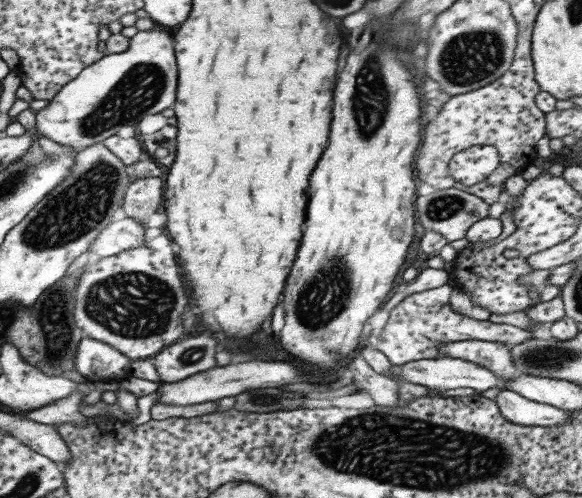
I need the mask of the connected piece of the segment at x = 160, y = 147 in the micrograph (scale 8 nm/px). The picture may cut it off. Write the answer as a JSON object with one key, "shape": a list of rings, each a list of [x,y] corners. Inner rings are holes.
{"shape":[[[165,125],[157,132],[141,136],[145,157],[159,166],[170,167],[175,157],[176,127]]]}

